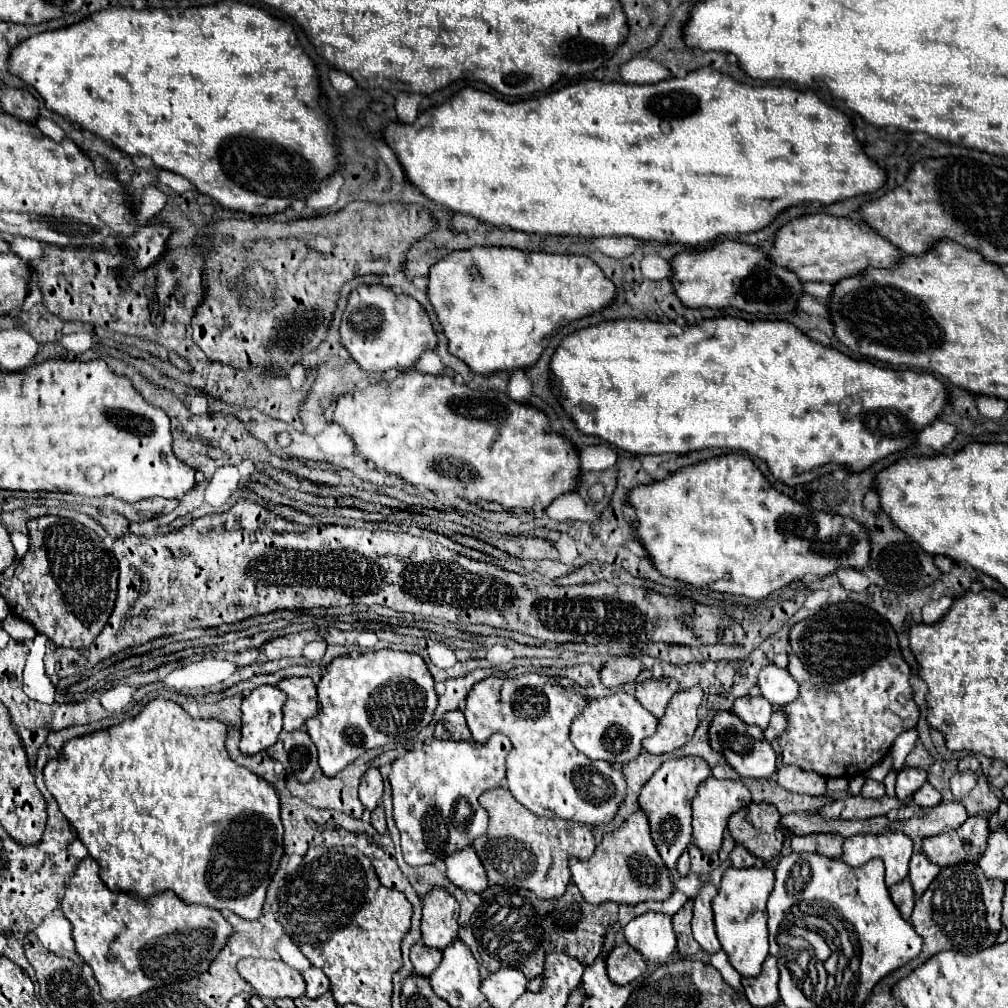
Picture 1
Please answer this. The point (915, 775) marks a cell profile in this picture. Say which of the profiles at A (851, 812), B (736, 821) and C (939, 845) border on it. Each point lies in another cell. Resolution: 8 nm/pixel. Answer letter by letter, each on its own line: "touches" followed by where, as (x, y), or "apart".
A: touches (902, 800)
B: apart
C: apart

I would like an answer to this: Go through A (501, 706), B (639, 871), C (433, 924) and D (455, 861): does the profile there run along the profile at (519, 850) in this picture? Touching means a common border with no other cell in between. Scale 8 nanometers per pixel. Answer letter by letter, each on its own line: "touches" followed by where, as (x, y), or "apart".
A: touches (543, 816)
B: touches (580, 859)
C: apart
D: touches (481, 864)

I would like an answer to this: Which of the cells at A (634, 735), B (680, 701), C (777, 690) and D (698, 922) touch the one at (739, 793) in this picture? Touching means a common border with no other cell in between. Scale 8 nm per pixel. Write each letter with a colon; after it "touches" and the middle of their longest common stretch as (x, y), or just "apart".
A: apart
B: apart
C: apart
D: apart

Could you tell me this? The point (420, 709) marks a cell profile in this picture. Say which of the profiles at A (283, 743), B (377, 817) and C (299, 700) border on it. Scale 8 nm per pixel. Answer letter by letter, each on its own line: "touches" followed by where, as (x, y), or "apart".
A: touches (315, 748)
B: apart
C: touches (317, 704)

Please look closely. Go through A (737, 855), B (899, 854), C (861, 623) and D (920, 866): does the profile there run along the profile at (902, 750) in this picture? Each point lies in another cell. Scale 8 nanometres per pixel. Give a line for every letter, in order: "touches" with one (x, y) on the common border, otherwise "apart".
A: apart
B: apart
C: touches (897, 736)
D: apart

